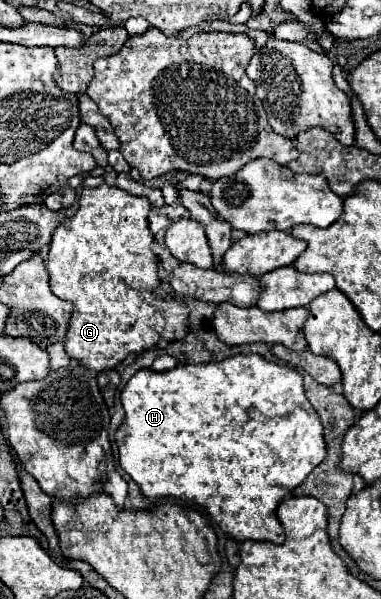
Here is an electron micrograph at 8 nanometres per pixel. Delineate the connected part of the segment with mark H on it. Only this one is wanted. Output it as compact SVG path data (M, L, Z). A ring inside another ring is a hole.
M239 354L225 358L221 362L207 362L207 364L179 364L173 370L167 372L155 372L155 370L139 370L123 388L121 402L125 408L125 420L121 428L115 434L117 448L119 448L119 464L121 468L139 484L141 492L147 498L177 498L183 502L193 502L203 506L209 516L219 524L219 528L229 534L233 540L267 540L273 544L283 544L283 526L277 520L277 506L283 500L285 494L295 490L307 474L325 458L325 442L323 442L323 426L319 422L319 416L315 414L313 406L305 398L303 390L303 378L301 374L283 364L267 362L259 354Z

